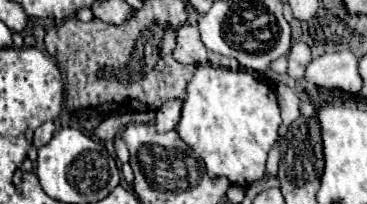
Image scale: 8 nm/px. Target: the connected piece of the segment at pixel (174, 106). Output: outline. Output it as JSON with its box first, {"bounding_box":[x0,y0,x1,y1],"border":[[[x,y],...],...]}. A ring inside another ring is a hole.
{"bounding_box":[154,99,182,133],"border":[[[178,99],[166,101],[166,103],[156,111],[156,117],[154,117],[156,131],[158,131],[158,133],[166,133],[166,131],[174,129],[176,123],[178,123],[178,119],[180,119],[180,109],[182,109],[182,101],[178,101]]]}

